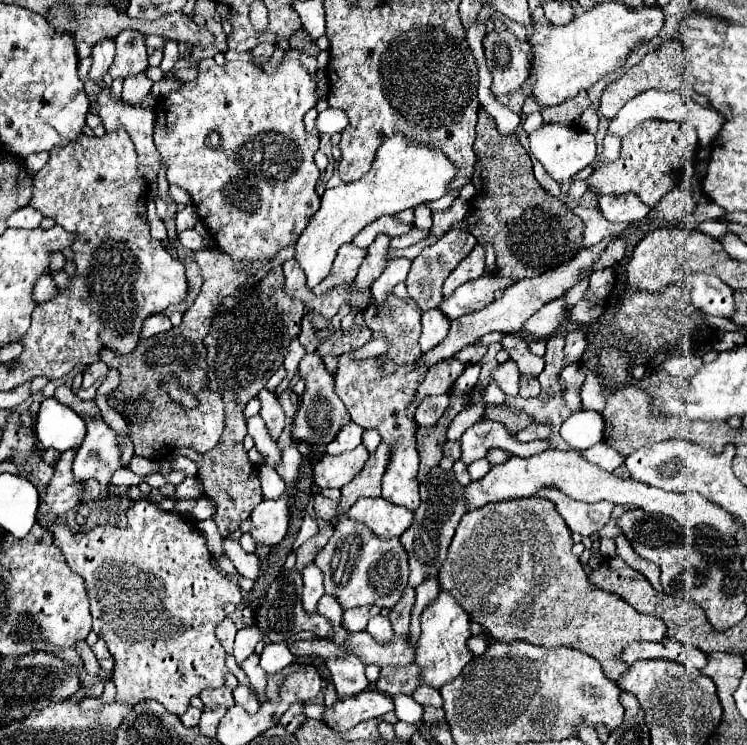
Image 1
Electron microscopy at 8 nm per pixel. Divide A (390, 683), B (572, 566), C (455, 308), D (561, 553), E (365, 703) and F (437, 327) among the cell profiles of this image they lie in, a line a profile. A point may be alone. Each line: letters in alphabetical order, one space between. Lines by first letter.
A
B D
C
E
F

